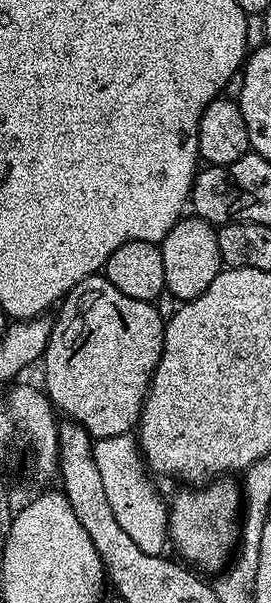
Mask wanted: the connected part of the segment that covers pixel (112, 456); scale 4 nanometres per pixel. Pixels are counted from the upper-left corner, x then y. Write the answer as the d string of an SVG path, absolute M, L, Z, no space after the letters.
M123 434L119 436L107 436L98 438L94 442L93 457L96 459L96 466L103 480L103 489L107 494L107 501L111 511L115 514L116 522L123 531L131 536L135 545L145 554L160 556L164 547L168 544L169 514L168 504L162 502L154 487L149 483L150 476L144 465L144 458L141 456L140 444L134 434Z

